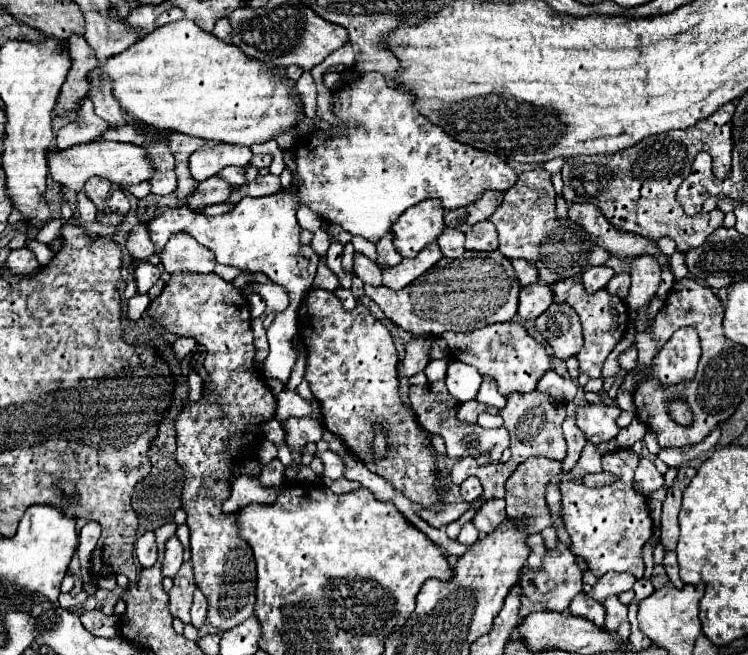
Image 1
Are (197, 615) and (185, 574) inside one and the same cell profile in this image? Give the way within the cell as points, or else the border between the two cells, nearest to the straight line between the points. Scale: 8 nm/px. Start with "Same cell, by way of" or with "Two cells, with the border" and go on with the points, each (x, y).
Two cells, with the border (191, 623), (190, 611), (194, 600), (194, 593), (198, 587)

